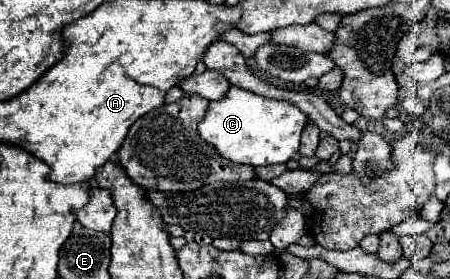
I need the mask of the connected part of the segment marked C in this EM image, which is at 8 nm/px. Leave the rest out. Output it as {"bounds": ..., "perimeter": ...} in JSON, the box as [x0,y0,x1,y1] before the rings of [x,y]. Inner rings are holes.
{"bounds":[197,86,309,166],"perimeter":[[[231,86],[221,100],[209,102],[197,130],[221,158],[233,160],[235,164],[269,166],[285,164],[295,152],[299,152],[299,138],[307,120],[309,118],[297,106],[285,100],[269,100],[249,90]]]}

